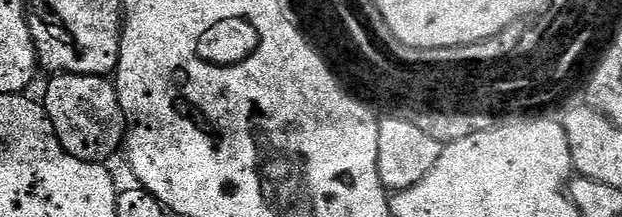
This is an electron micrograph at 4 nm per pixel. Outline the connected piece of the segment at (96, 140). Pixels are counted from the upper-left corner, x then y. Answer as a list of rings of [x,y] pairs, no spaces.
[[[58,73],[51,79],[54,80],[46,87],[44,106],[48,117],[52,121],[52,125],[56,129],[56,137],[60,141],[60,145],[64,145],[64,149],[68,153],[72,153],[72,157],[76,157],[80,161],[88,161],[89,163],[105,164],[110,161],[106,159],[112,158],[117,151],[119,154],[126,138],[126,118],[120,109],[120,97],[118,96],[117,86],[104,75],[68,75]]]

